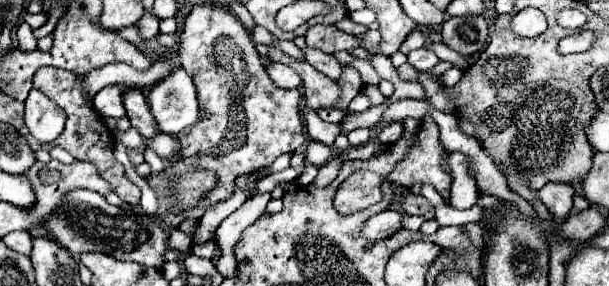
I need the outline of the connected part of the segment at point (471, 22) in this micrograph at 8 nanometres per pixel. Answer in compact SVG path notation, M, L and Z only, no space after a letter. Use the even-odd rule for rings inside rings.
M484 16L450 18L442 26L444 44L464 56L472 56L484 50L486 38L488 38L488 24Z

